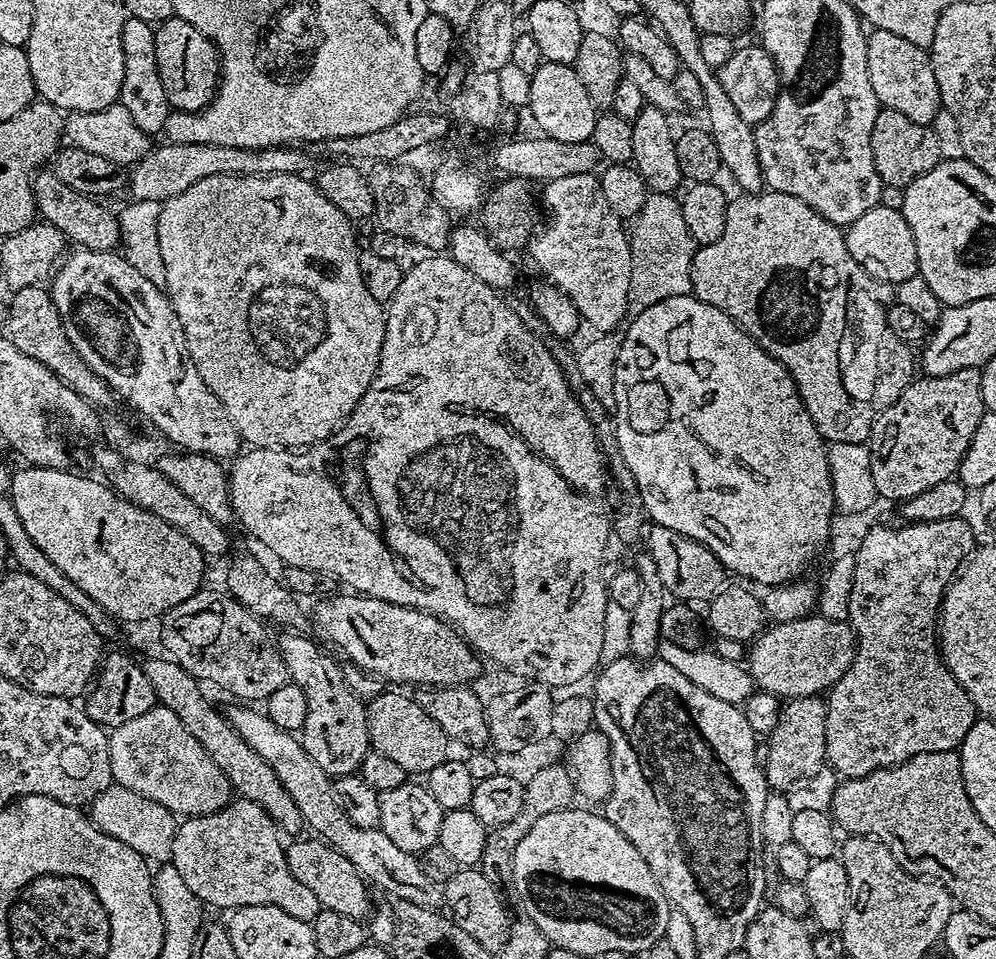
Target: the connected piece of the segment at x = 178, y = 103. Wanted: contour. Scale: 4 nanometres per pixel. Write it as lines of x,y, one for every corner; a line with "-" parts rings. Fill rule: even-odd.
172,15
168,20
164,20
155,25
154,34
154,55
158,61
158,78
162,78
162,90
166,90
169,109
178,112
200,112
216,97
216,90
220,87
220,53
190,22
186,22
178,15

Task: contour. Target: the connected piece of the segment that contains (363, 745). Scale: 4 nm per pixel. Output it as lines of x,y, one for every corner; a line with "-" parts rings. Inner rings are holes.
284,630
278,636
278,647
282,662
286,662
288,679
293,684
297,684
306,694
306,722
302,729
302,743
306,754
326,770
328,776
339,778
342,776
351,776
361,771
370,751
368,743
368,710
365,701
352,692
350,686
344,680
344,669
340,664
336,665
336,660
332,656
327,656
314,641
312,636
303,632

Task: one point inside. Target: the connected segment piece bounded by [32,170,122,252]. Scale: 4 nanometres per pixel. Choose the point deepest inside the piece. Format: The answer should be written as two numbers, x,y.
81,218

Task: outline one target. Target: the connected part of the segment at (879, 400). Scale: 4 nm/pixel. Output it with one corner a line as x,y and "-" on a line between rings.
761,190
755,194
736,194
729,199
726,210
726,230
722,230
722,238
718,242
710,242
697,247
696,253
692,255
690,266
690,282
692,283
691,295
696,296
702,302
722,310
722,314
729,316
747,334
750,339
762,350
766,350
794,378
798,394
814,422
814,426
824,437
825,441
837,444
838,442
865,443
872,435
872,427
882,410
886,410
893,402
900,397
902,390
911,384
914,379
912,373
912,352
900,340
892,337
888,329
888,316
884,313
884,304
875,296
877,281
854,262
854,254
846,246
844,237
845,229
839,224
830,222
822,214
818,214
802,198
794,198
794,194
782,194
771,190

